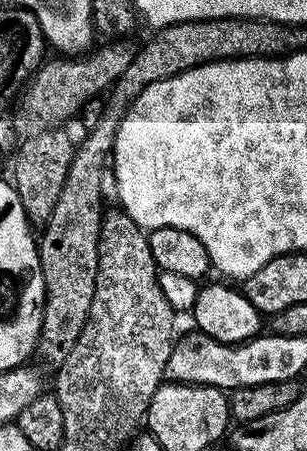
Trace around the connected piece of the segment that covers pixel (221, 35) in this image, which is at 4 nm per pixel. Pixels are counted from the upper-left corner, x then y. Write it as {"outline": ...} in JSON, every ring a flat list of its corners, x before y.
{"outline":[[231,17,190,20,156,29,118,76,111,90,108,89,97,120,87,138,75,149,65,186,38,239,44,301,42,326,33,353,36,361,39,359,51,370,57,370,72,353,88,320,89,307,96,292,98,236,105,217,104,211,101,212,101,204,105,202,102,172,107,168,105,160,107,158,108,161,114,151,117,130,132,102,145,86,209,61,247,59,251,56,271,58,271,48,283,48,283,44,287,44,287,40,283,40,283,32,279,32,281,25,271,20]]}

